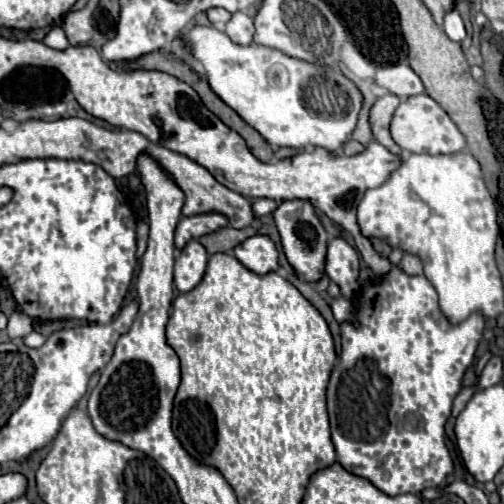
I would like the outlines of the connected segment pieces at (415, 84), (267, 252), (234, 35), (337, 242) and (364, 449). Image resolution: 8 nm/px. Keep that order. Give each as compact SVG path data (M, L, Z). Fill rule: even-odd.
M396 64L396 66L382 66L376 70L376 78L374 82L382 88L386 88L388 92L396 94L398 98L408 98L408 96L416 96L424 92L422 80L418 78L418 74L406 66L406 64Z
M254 234L234 248L236 258L256 274L268 274L278 270L278 250L270 236Z
M236 12L226 24L226 34L232 42L240 46L250 46L254 36L254 20L244 12Z
M332 238L328 242L328 252L326 252L326 274L330 280L334 280L342 296L348 300L354 300L358 292L358 252L342 238Z
M398 264L390 268L390 272L386 272L374 286L360 290L360 294L356 296L356 322L342 322L340 324L340 334L342 334L342 354L338 364L334 366L332 374L330 374L330 382L328 382L328 416L330 416L330 430L332 430L332 442L336 446L336 460L352 474L368 478L376 488L380 488L384 494L388 496L398 496L398 494L420 494L424 488L432 488L432 486L440 486L452 472L454 472L454 462L452 456L446 448L444 442L444 424L450 418L452 412L452 402L458 396L458 392L462 390L462 380L464 374L468 370L470 364L474 364L474 356L478 350L478 344L482 340L484 328L486 328L486 318L480 312L470 314L466 320L462 320L460 324L452 324L438 308L438 294L434 290L434 286L430 284L430 280L422 274L422 276L410 276L406 274Z

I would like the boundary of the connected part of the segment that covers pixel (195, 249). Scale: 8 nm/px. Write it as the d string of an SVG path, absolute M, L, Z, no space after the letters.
M190 240L178 254L174 266L174 286L180 292L190 292L204 276L208 254L198 240Z

